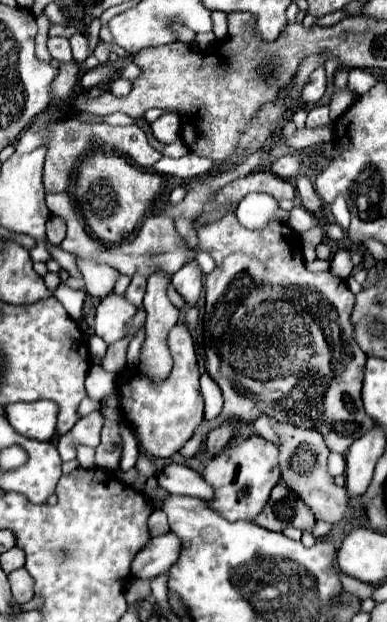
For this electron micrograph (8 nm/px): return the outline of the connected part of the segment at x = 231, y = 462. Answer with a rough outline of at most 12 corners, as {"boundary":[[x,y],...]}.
{"boundary":[[261,435],[227,447],[203,477],[229,521],[261,513],[279,481],[277,447]]}

